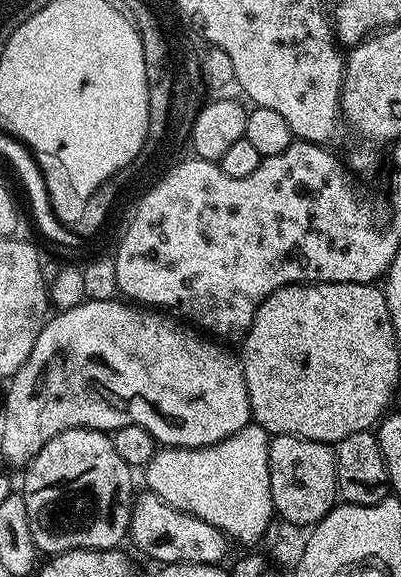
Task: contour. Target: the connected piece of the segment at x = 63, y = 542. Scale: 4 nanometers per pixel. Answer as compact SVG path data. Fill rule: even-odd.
M80 426L75 430L66 430L57 436L53 436L53 440L49 440L41 448L41 452L37 452L37 456L32 462L28 462L25 467L27 475L23 478L23 487L21 493L25 500L25 508L29 511L29 529L33 532L33 540L35 546L44 555L50 556L60 554L61 552L69 552L70 550L113 550L124 545L125 539L128 537L131 528L131 507L133 499L136 497L135 482L131 479L133 467L125 464L125 460L121 460L117 448L113 448L113 440L111 434L102 430L86 430Z

